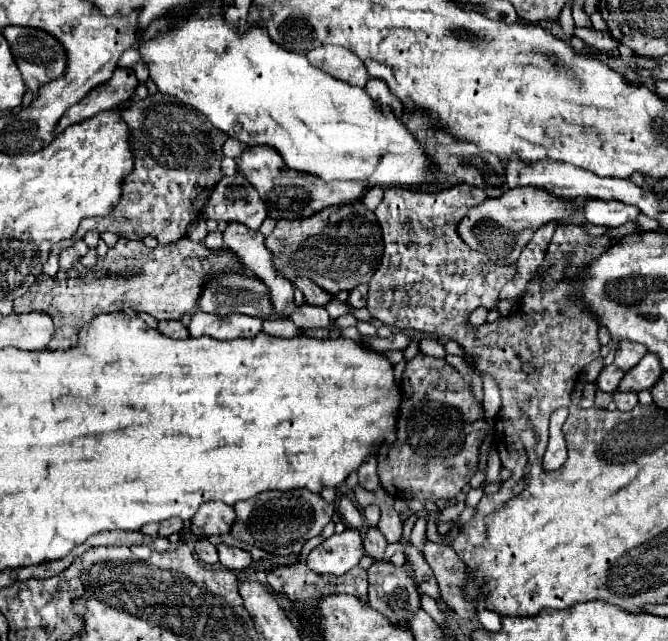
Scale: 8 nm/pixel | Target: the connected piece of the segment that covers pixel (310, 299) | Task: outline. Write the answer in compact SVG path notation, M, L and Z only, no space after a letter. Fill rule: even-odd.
M295 278L293 280L293 286L295 288L299 288L303 294L305 294L305 302L307 304L315 304L315 306L323 306L323 304L327 304L333 296L331 294L327 294L323 288L319 288L319 286L315 286L315 282L311 282L309 278Z

